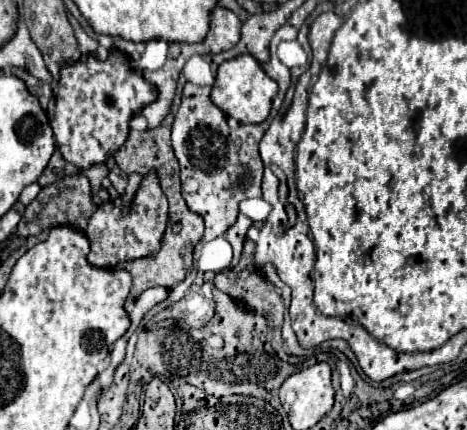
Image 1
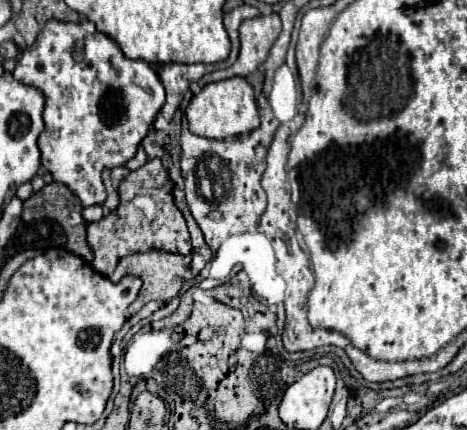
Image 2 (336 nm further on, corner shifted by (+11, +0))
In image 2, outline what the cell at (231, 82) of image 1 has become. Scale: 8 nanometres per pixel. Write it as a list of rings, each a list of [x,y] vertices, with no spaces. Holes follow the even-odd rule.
[[[230,77],[224,81],[208,83],[186,107],[188,111],[188,127],[196,135],[204,135],[210,139],[224,139],[230,135],[250,133],[260,127],[258,105],[254,99],[252,85],[244,77]]]

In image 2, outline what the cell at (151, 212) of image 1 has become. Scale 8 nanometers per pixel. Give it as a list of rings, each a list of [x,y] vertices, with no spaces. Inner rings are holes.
[[[152,159],[140,169],[132,171],[128,177],[120,181],[120,205],[116,211],[112,211],[108,217],[102,217],[100,221],[92,221],[86,227],[86,239],[90,249],[94,251],[92,269],[102,275],[112,275],[118,261],[130,253],[140,253],[148,249],[162,249],[178,255],[188,255],[190,235],[186,229],[186,221],[180,215],[180,211],[174,205],[174,199],[170,195],[172,183],[168,179],[168,173],[162,167],[160,159]],[[142,199],[148,203],[142,205]]]

